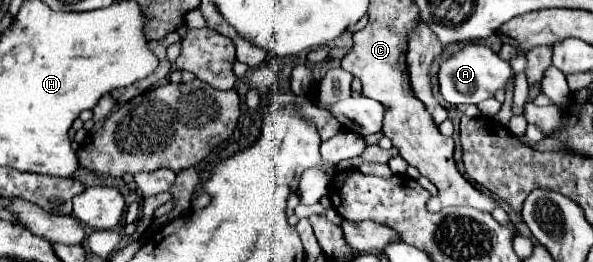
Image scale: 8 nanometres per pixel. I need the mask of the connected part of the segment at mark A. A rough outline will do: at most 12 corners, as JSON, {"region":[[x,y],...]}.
{"region":[[466,44],[438,74],[448,104],[478,104],[514,80],[512,66]]}

